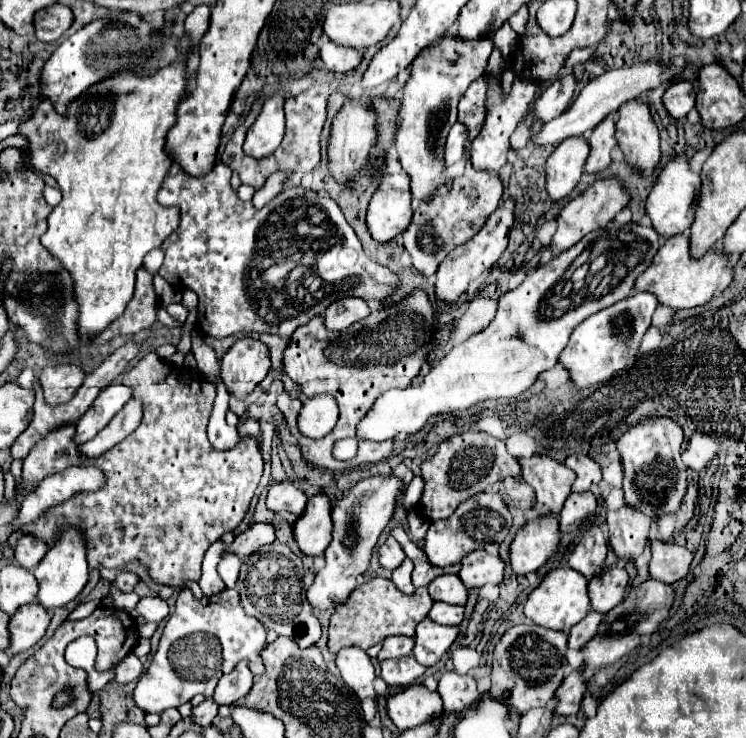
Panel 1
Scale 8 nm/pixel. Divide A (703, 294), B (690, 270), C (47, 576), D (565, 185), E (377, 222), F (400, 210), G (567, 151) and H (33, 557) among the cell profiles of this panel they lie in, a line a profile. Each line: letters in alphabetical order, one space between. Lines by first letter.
A B
C
D G
E F
H

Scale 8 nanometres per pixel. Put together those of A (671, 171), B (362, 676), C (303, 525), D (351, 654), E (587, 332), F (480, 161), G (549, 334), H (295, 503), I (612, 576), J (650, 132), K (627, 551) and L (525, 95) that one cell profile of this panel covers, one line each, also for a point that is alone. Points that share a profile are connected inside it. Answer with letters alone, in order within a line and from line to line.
A
B D
C
E
F L
G
H
I
J
K

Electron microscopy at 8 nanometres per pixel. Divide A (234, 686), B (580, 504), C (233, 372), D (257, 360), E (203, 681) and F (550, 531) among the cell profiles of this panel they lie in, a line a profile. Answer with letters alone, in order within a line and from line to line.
A
B
C D
E
F

